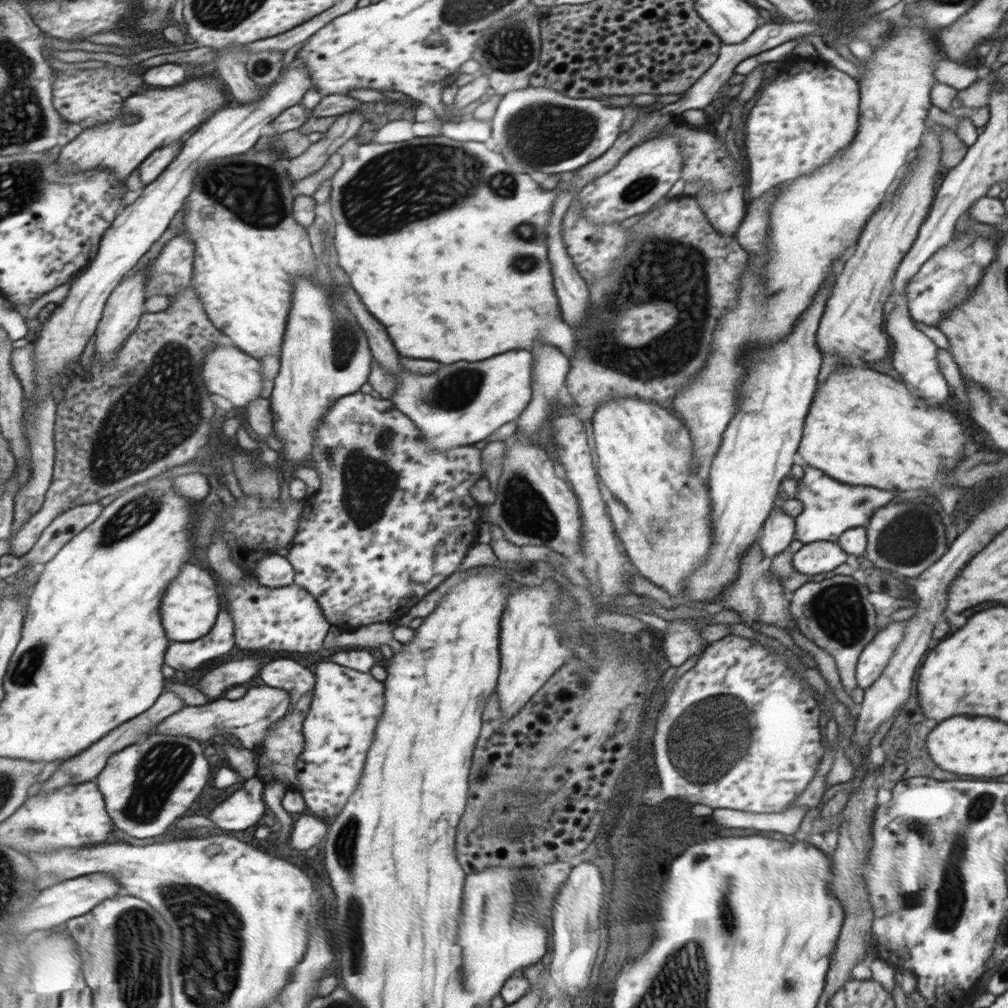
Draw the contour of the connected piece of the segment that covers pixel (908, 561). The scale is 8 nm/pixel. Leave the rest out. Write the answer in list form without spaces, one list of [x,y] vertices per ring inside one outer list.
[[[914,502],[885,504],[874,511],[865,529],[867,532],[865,552],[868,560],[878,568],[886,568],[902,576],[917,578],[948,550],[942,516],[938,516],[938,512],[934,512],[934,508],[926,504],[914,504]]]

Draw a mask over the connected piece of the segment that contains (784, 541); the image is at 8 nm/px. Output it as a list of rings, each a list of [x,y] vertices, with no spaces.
[[[777,498],[762,525],[757,544],[764,556],[773,556],[788,551],[790,543],[795,540],[795,517],[790,516],[783,508],[784,500]]]

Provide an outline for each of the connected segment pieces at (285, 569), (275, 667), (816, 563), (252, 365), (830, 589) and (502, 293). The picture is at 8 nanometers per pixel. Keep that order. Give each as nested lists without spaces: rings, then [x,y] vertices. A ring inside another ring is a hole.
[[[270,555],[261,558],[255,566],[256,578],[262,586],[268,588],[278,588],[294,583],[294,569],[290,561],[281,555]]]
[[[290,658],[268,662],[260,672],[260,680],[268,686],[276,686],[290,692],[292,706],[288,707],[288,713],[295,709],[295,705],[303,694],[313,690],[316,682],[314,674],[308,668],[302,668],[298,662]]]
[[[816,541],[803,544],[802,548],[793,554],[792,564],[802,574],[822,574],[844,564],[848,555],[837,542]]]
[[[229,343],[210,349],[205,355],[204,366],[201,369],[202,378],[205,379],[210,394],[220,395],[240,411],[260,397],[264,388],[264,375],[261,370],[262,364],[258,359]]]
[[[834,576],[818,582],[807,582],[798,587],[791,596],[790,614],[797,622],[797,628],[807,638],[830,654],[837,666],[841,683],[847,693],[857,687],[855,670],[861,650],[875,637],[876,618],[875,610],[869,596],[871,591],[865,584],[859,583],[852,576]]]
[[[444,136],[414,138],[414,140],[396,142],[396,144],[364,144],[356,152],[343,155],[342,166],[330,179],[329,192],[331,211],[334,217],[333,235],[335,239],[333,244],[337,252],[338,264],[348,274],[349,283],[366,305],[368,312],[386,326],[385,330],[388,330],[388,334],[392,338],[391,342],[394,342],[394,346],[398,346],[398,353],[401,356],[404,354],[402,357],[436,360],[436,362],[442,362],[441,365],[452,365],[458,360],[478,362],[478,360],[486,360],[490,356],[496,356],[496,354],[502,354],[508,350],[530,350],[534,347],[534,343],[540,343],[540,341],[550,343],[568,358],[574,355],[576,334],[574,334],[573,327],[562,318],[561,306],[555,293],[551,273],[551,262],[548,260],[547,226],[551,219],[551,210],[553,210],[557,192],[554,189],[542,189],[528,173],[508,172],[508,166],[509,164],[502,153],[489,150],[485,143],[454,142]]]

